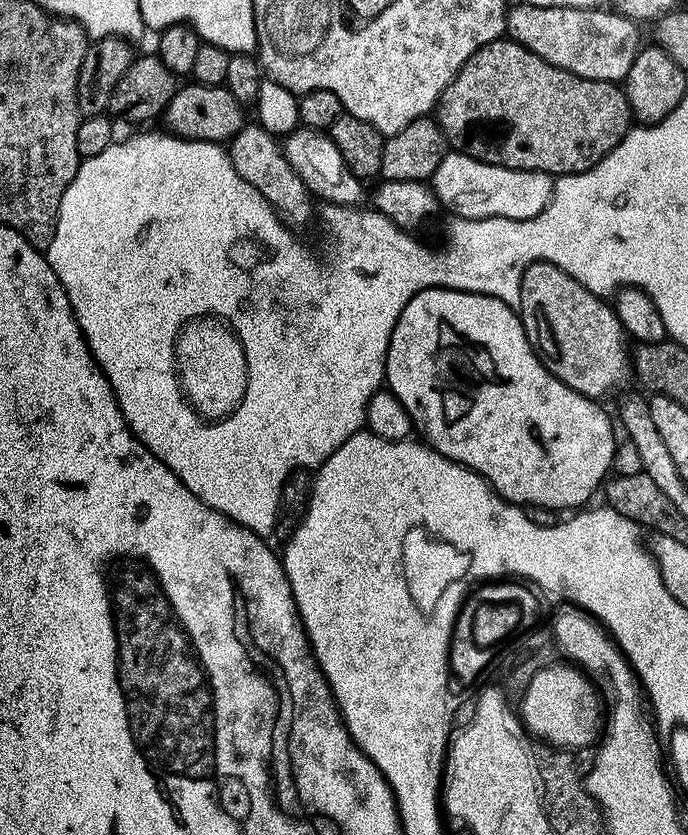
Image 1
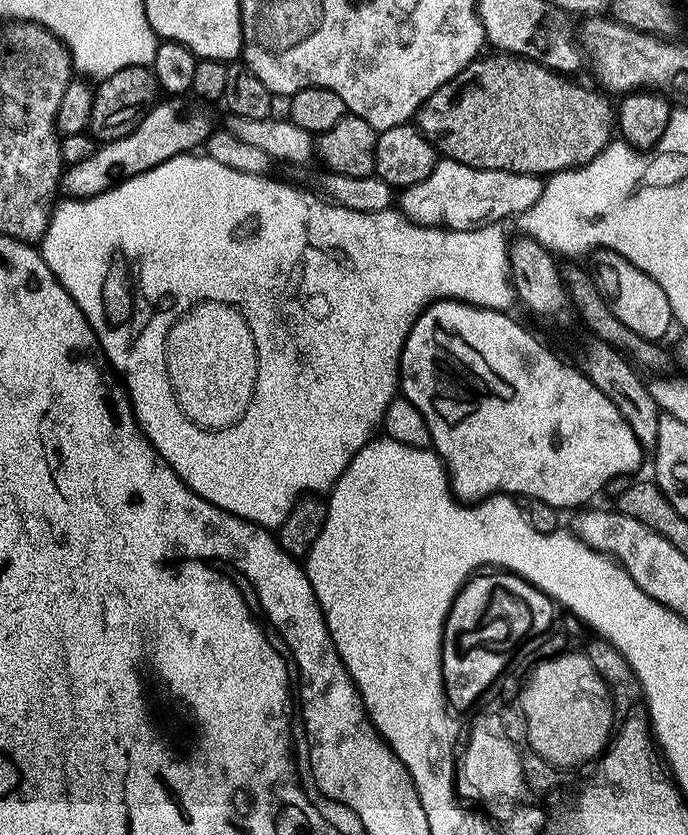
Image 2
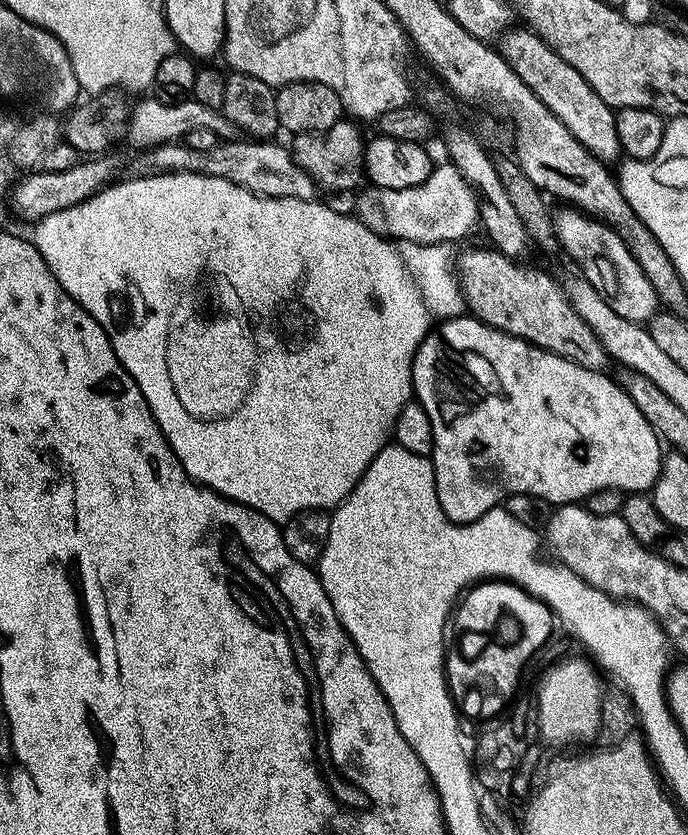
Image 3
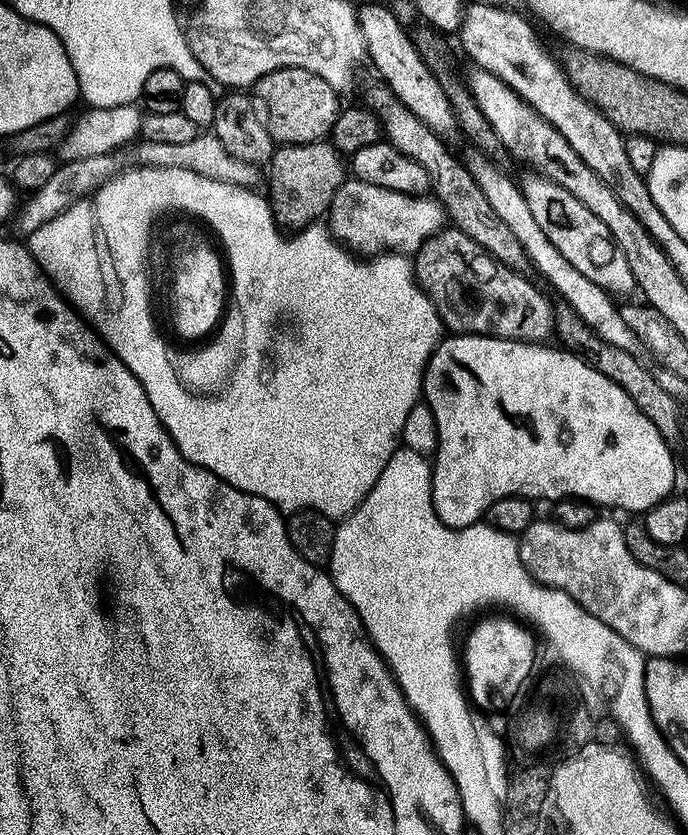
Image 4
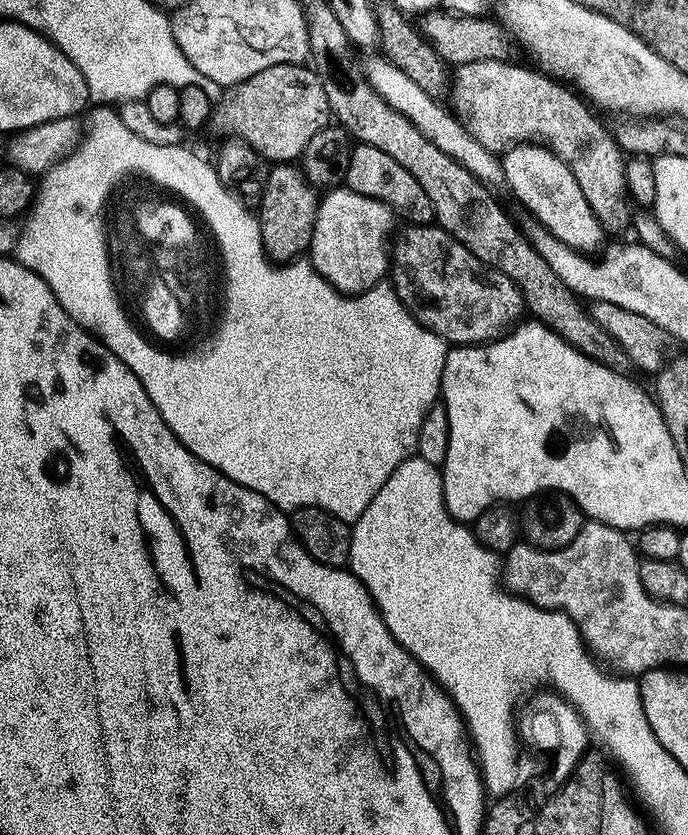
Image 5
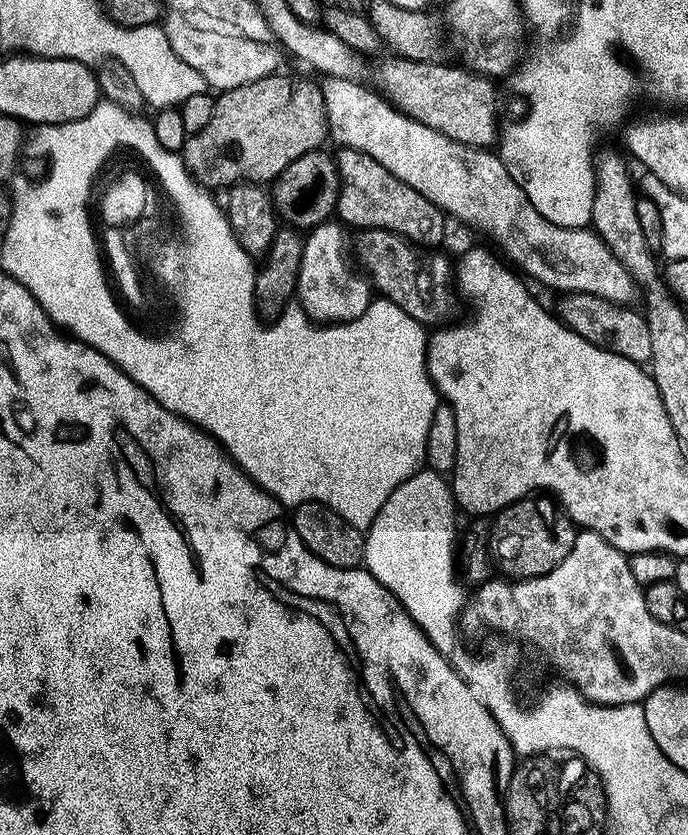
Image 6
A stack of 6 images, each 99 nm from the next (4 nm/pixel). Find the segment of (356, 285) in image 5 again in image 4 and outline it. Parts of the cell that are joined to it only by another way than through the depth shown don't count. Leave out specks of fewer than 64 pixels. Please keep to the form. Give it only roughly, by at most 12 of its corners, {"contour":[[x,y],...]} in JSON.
{"contour":[[345,179],[326,220],[364,258],[414,254],[446,224],[431,195]]}

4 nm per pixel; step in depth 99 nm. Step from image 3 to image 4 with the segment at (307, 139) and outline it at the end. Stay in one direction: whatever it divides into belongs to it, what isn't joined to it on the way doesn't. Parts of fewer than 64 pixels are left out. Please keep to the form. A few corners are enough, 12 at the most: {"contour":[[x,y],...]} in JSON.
{"contour":[[327,139],[281,144],[266,171],[284,230],[327,217],[346,160]]}

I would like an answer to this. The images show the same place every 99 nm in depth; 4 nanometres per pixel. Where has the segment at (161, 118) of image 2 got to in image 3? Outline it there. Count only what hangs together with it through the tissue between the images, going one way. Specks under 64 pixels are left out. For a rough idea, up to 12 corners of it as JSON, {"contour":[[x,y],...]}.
{"contour":[[113,154],[70,170],[32,170],[10,189],[10,212],[38,222],[109,187]]}

